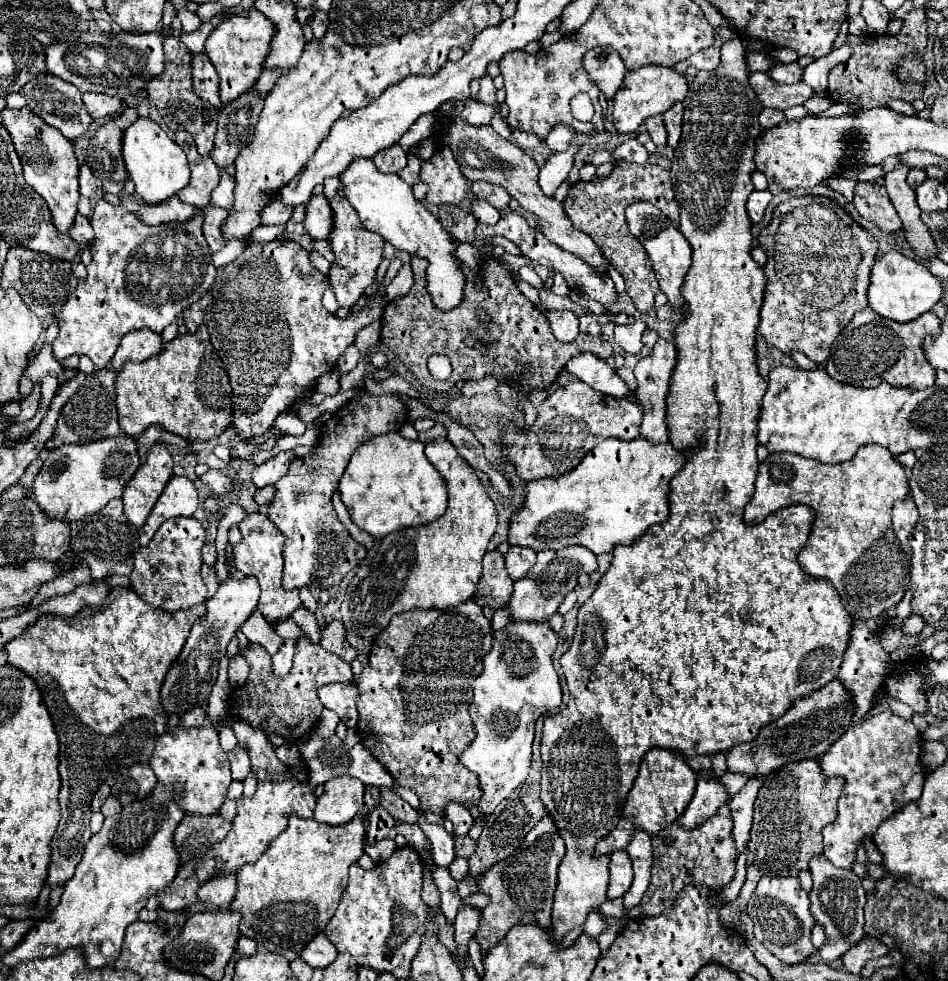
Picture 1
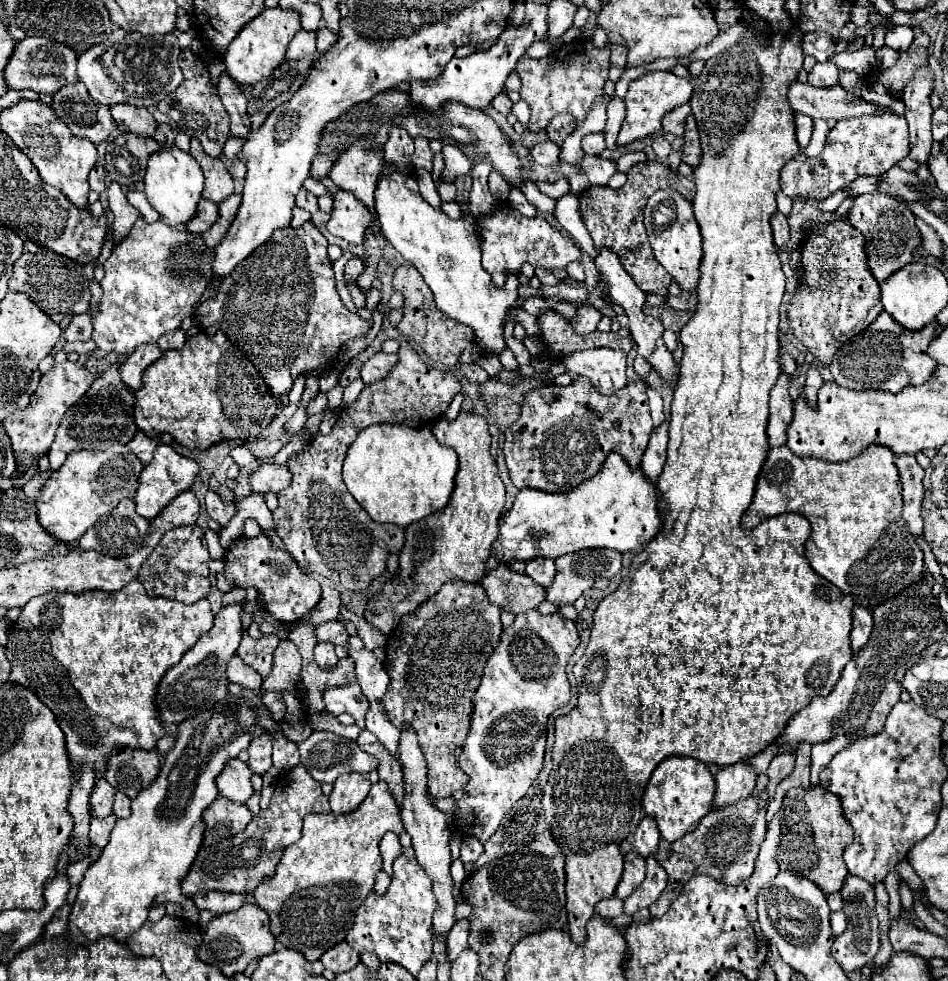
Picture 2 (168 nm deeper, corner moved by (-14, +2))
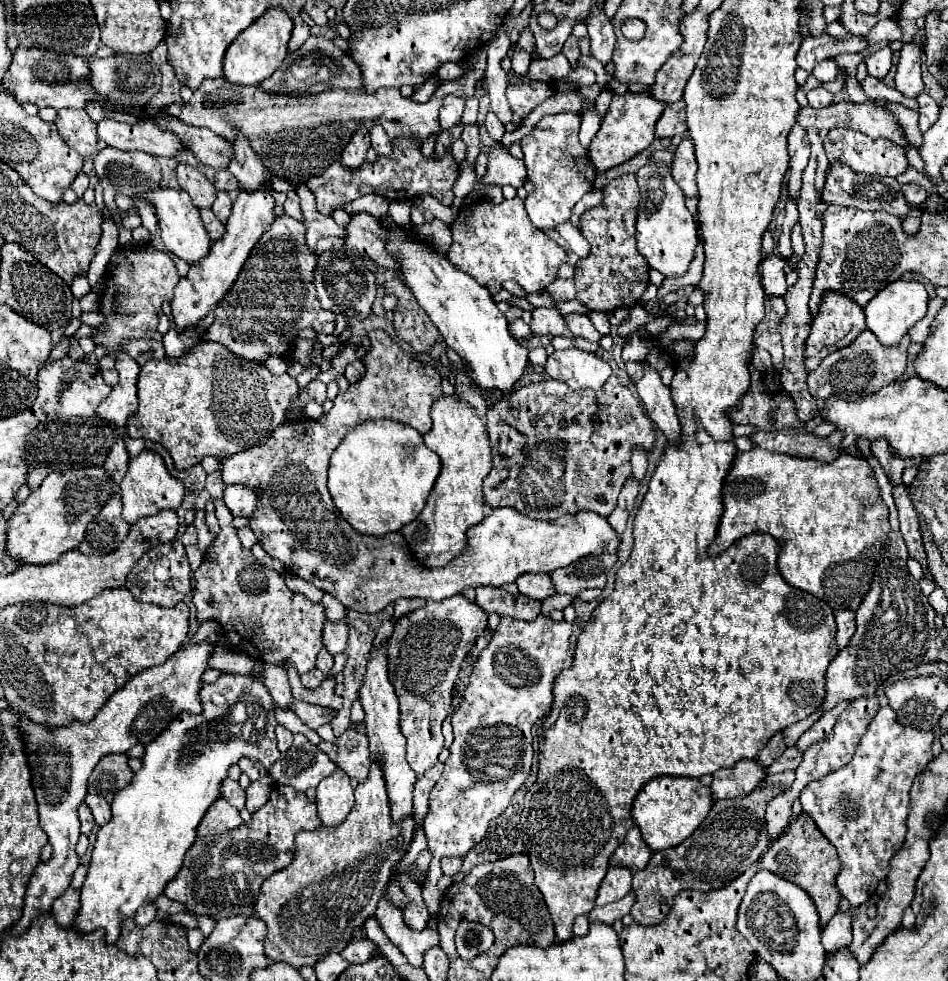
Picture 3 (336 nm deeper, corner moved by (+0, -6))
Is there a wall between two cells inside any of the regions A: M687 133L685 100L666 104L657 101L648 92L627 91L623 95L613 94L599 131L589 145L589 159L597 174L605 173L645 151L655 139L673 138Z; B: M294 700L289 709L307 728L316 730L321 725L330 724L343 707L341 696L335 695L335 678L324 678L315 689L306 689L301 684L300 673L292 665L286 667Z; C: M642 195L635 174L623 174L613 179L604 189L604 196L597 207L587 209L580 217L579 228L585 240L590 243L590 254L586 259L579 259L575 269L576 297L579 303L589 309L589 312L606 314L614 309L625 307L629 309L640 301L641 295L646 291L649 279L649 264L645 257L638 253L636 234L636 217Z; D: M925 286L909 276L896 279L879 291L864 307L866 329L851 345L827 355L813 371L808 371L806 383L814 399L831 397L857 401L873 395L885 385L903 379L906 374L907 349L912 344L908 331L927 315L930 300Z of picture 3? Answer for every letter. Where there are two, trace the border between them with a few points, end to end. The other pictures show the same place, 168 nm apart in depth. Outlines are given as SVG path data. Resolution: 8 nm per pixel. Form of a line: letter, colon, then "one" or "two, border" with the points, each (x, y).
A: two, border (665, 103), (664, 109), (654, 126), (654, 136), (656, 138)
B: two, border (294, 700), (304, 700), (336, 712)
C: one
D: two, border (866, 329), (868, 328), (885, 345), (896, 344), (903, 336), (907, 335)

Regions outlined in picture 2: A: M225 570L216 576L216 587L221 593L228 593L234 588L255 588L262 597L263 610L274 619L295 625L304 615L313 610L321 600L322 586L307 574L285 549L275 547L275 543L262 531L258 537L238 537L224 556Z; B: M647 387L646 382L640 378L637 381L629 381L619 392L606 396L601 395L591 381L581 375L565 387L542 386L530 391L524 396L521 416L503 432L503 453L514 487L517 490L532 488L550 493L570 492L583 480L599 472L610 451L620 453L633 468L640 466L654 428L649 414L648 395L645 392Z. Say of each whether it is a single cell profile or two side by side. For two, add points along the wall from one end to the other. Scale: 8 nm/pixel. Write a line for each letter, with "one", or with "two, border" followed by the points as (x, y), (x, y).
A: one
B: one

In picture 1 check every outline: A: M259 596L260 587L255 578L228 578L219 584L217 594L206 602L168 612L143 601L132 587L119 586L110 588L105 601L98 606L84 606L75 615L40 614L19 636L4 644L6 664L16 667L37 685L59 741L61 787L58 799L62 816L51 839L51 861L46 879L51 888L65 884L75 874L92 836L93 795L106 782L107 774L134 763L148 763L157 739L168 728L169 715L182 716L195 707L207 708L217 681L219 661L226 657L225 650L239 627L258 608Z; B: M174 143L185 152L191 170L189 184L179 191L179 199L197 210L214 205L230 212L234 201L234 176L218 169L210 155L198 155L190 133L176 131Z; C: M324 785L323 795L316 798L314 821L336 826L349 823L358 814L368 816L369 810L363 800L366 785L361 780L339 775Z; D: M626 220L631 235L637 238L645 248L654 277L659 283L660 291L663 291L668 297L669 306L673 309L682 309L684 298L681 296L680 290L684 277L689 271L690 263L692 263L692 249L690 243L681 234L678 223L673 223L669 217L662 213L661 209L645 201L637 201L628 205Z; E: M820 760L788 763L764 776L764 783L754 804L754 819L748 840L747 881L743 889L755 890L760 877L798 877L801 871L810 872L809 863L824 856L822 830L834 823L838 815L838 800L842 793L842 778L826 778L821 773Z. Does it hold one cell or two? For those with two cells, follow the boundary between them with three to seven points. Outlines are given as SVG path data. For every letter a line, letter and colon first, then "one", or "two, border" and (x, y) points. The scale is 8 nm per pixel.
A: two, border (204, 603), (204, 613), (192, 625), (160, 685), (159, 700), (167, 716)
B: two, border (220, 170), (220, 179), (211, 192), (210, 204)
C: one
D: one
E: one

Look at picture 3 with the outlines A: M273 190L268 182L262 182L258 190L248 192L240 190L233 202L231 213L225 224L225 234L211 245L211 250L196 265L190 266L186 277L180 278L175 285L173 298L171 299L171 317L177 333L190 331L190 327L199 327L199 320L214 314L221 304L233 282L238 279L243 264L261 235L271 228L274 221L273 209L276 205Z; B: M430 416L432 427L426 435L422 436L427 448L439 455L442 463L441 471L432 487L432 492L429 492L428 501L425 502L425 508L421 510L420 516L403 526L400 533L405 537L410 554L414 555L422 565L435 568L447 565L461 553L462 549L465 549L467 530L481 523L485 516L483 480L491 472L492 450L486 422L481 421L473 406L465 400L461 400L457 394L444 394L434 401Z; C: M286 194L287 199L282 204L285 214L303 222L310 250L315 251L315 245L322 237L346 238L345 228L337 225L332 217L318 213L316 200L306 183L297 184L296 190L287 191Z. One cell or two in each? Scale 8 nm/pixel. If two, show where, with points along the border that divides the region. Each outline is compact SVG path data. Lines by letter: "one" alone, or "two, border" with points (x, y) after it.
A: one
B: one
C: two, border (296, 190), (299, 206), (303, 221)

